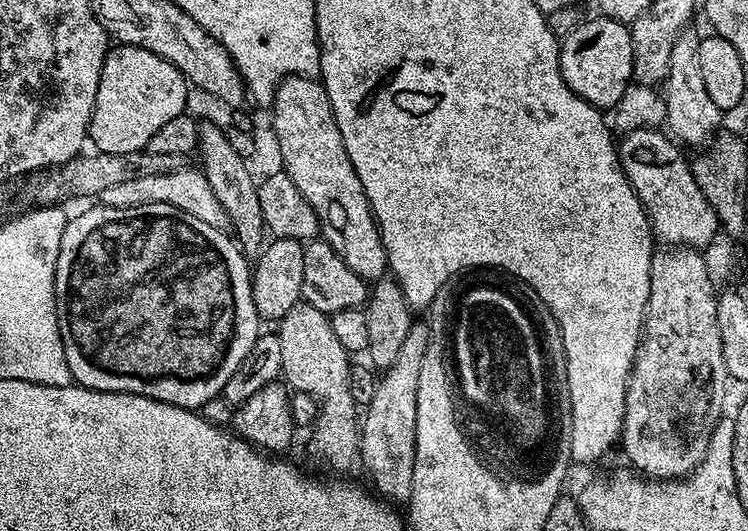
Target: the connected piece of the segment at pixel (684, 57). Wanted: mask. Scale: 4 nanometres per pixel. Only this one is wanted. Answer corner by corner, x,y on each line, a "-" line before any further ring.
691,30
681,32
674,42
674,50
670,50
668,77
664,79
662,85
662,95
666,106
664,115
666,128
681,145
700,144
704,139
707,141
721,127
719,126
722,119
721,110
718,106
714,106
714,102
710,102
710,94
706,94
702,73
698,70
698,46
701,39
701,33
691,32

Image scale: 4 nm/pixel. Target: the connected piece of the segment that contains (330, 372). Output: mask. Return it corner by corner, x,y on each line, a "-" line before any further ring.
299,302
279,321
278,335
282,342
282,376
289,389
317,398
343,393
347,389
350,354
342,342
338,342
329,313

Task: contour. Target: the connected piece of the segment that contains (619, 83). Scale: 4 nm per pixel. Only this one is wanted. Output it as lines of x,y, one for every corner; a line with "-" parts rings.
607,18
599,19
585,19
584,23
578,26
578,30
574,30
574,34
563,37
560,45
560,69
562,78
574,94
578,94
595,108
612,110
615,109
628,85
632,83
632,33
629,25
619,24
616,20

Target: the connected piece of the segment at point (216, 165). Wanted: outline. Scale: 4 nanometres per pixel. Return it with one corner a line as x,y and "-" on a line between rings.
206,122
200,124
198,156
204,159
204,177
210,182
210,190
214,190
218,202
222,202
222,210
226,210
231,231
241,249
248,254
259,253
265,243
266,229
262,218
262,206
256,193
258,184
257,181
252,181
252,172
248,169
249,161
240,156
238,150
234,150
234,146
230,146
225,129

